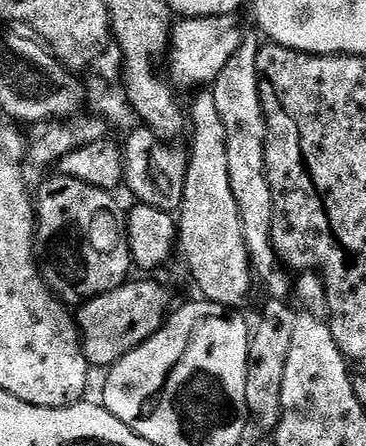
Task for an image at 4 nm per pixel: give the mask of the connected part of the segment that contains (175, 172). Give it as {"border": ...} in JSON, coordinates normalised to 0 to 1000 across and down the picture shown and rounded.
{"border":[[[402,287],[374,291],[336,316],[342,345],[339,422],[355,424],[388,460],[410,460],[426,469],[484,473],[503,446],[505,395],[514,388],[516,354],[508,336],[481,334],[481,323],[443,316],[426,298]]]}

